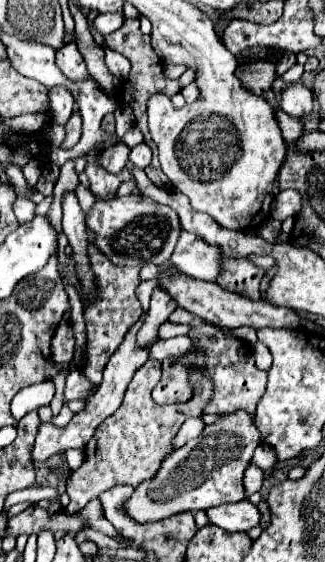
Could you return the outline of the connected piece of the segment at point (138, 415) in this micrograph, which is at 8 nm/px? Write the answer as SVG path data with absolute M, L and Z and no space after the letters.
M147 360L137 374L133 376L131 384L127 386L123 404L115 414L111 414L99 428L95 430L95 436L89 442L87 450L93 450L95 466L81 466L75 470L69 478L67 492L71 496L69 506L65 512L73 515L73 512L81 510L89 500L99 498L107 488L129 484L139 486L143 480L149 480L155 476L157 468L163 464L163 460L175 450L171 448L171 438L175 438L175 432L179 432L181 424L191 416L201 416L207 400L213 394L213 380L205 374L205 370L193 366L187 368L191 386L193 386L193 398L183 404L167 404L159 406L151 398L151 390L161 380L161 362L159 360Z

